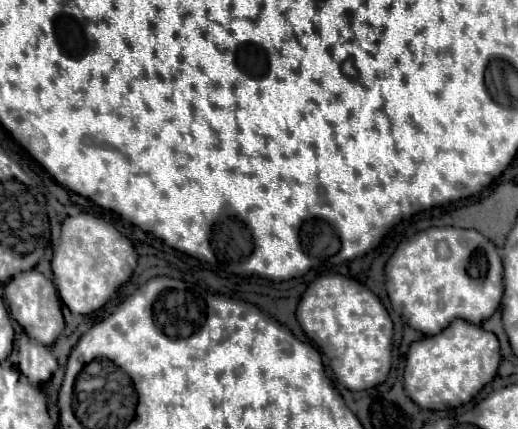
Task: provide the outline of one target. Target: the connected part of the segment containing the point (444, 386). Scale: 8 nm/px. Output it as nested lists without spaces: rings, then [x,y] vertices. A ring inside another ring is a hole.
[[[465,319],[453,321],[439,335],[423,337],[409,347],[403,383],[407,395],[425,409],[441,411],[457,407],[475,397],[489,381],[493,381],[501,363],[501,349],[495,333],[483,331]]]

